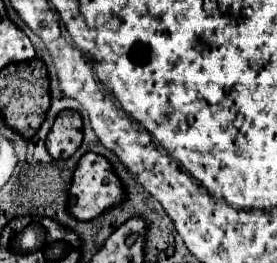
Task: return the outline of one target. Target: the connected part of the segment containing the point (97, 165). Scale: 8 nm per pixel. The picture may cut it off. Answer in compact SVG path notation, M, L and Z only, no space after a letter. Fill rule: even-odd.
M96 153L82 155L82 159L78 161L78 165L74 169L72 185L70 185L68 193L70 193L68 213L78 221L90 221L124 199L124 187L122 187L120 179L114 175L110 163L102 155L96 155Z

